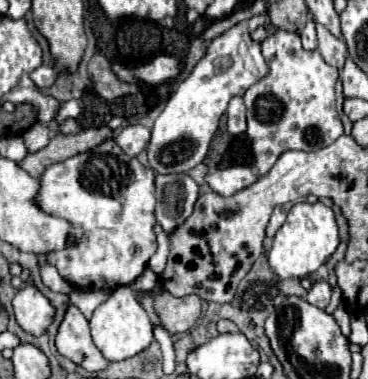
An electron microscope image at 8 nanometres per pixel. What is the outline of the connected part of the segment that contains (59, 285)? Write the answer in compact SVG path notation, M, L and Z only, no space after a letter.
M39 264L39 272L41 272L41 278L43 278L43 284L47 288L51 288L53 292L65 292L65 294L73 292L73 286L59 276L55 266L51 266L51 264Z

